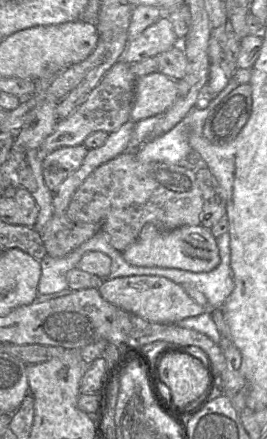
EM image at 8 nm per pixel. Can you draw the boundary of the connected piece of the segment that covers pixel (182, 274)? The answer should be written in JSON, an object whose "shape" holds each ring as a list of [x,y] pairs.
{"shape":[[[224,233],[218,237],[217,244],[220,252],[220,263],[215,269],[208,272],[191,272],[180,268],[133,265],[130,266],[130,269],[119,267],[107,278],[157,275],[166,277],[177,284],[190,283],[206,296],[211,308],[221,308],[235,287],[231,268],[230,234]]]}

